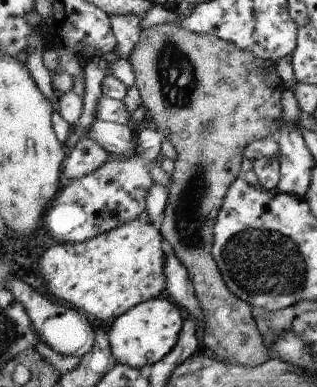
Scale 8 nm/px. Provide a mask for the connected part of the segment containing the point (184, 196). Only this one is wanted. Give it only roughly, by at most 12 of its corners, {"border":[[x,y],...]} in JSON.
{"border":[[174,23],[128,59],[177,152],[160,232],[204,350],[271,358],[214,225],[243,149],[276,137],[275,65]]}

